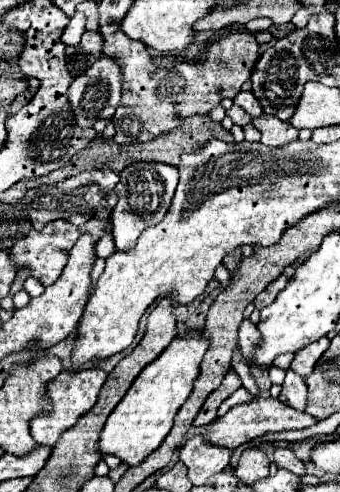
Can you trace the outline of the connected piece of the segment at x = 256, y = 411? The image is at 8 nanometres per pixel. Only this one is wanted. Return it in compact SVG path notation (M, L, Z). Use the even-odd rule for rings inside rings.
M254 397L248 403L240 403L236 407L232 407L224 417L216 419L216 423L204 433L206 439L214 445L222 445L228 449L236 449L238 445L262 437L266 433L276 433L276 431L288 431L288 429L306 429L310 425L314 425L316 419L310 417L308 413L300 413L288 405L284 405L282 401L274 399L274 397Z

